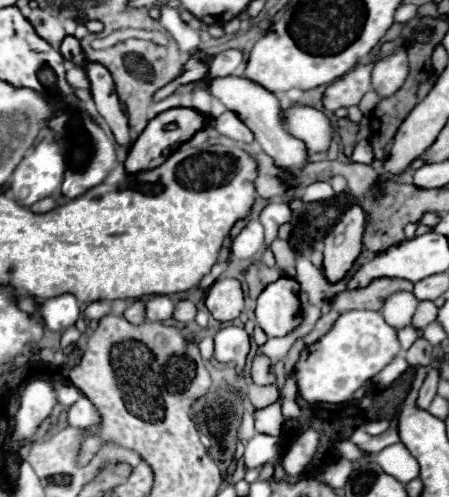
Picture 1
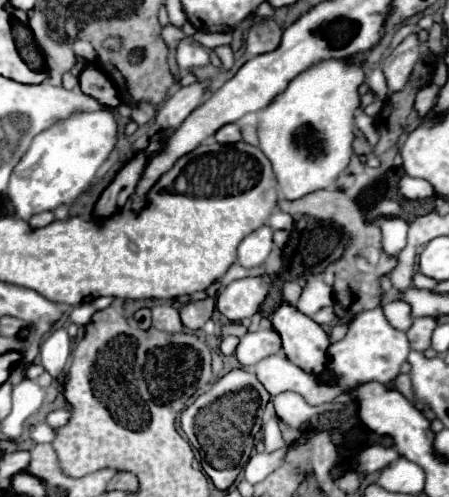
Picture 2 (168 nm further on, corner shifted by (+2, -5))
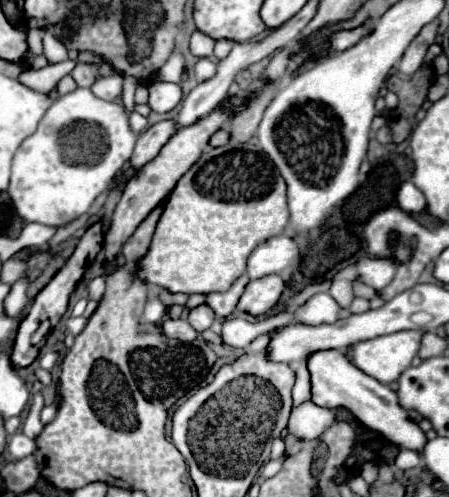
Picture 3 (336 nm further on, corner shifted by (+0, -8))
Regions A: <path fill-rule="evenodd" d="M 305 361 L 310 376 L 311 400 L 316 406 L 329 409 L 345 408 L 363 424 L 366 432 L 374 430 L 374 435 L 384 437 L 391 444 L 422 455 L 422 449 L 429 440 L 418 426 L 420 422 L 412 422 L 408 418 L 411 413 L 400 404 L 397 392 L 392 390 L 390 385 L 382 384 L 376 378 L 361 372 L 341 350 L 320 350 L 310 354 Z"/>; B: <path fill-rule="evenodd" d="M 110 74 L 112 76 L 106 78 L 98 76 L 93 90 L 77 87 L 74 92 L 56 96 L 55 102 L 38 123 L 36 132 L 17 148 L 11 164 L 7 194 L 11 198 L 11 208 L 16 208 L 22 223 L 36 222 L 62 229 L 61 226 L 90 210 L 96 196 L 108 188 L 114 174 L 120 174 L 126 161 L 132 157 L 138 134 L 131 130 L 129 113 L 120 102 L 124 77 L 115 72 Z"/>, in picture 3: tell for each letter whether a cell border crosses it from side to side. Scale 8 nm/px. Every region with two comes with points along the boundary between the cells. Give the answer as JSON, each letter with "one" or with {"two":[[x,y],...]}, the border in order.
{"A":"one","B":{"two":[[93,89],[97,97],[119,102]]}}

